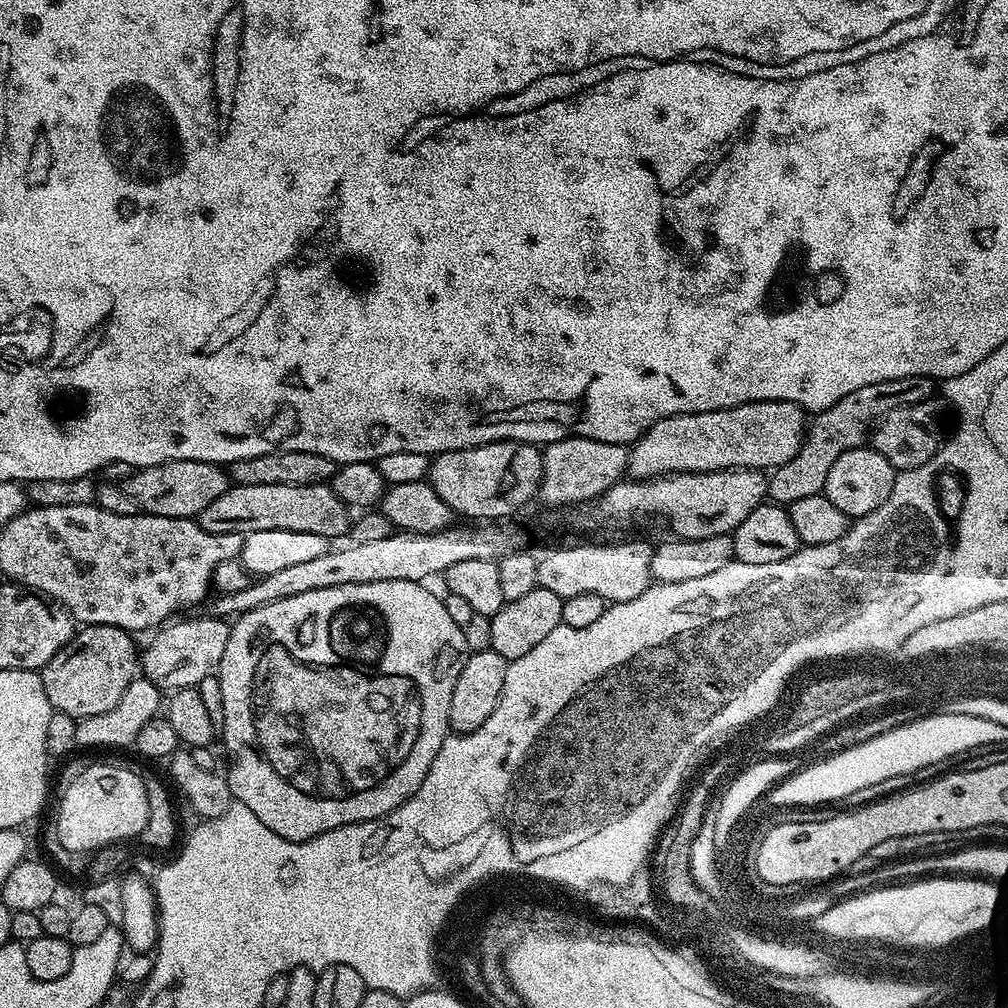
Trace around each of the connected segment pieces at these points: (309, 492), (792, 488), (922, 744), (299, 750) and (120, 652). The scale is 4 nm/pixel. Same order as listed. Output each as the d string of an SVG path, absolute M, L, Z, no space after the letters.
M328 484L314 486L230 486L222 498L214 498L206 510L202 510L198 517L200 527L208 532L239 532L247 534L254 530L298 530L302 534L322 534L335 538L349 531L350 509L334 494Z
M931 376L894 378L874 386L862 386L862 390L854 390L854 394L846 394L839 402L834 402L834 406L815 413L807 425L798 454L794 454L790 462L771 469L767 477L767 499L771 503L787 506L799 502L801 498L821 495L826 486L826 474L830 474L830 466L834 466L834 462L838 462L846 450L865 447L879 417L895 408L933 399L932 387L934 381Z
M942 714L937 720L922 717L831 753L820 768L812 768L812 772L804 772L804 776L797 774L792 784L784 784L784 788L776 792L776 800L820 800L828 806L846 798L846 794L854 794L854 790L866 790L866 786L922 770L922 766L934 766L934 762L961 756L966 750L1003 745L1004 734L1004 726L986 717L971 717L970 714Z
M414 580L330 586L330 590L294 594L294 598L282 598L282 602L270 602L266 606L258 606L258 610L235 617L228 630L226 650L218 669L224 711L222 740L224 736L224 748L232 759L226 779L233 801L250 806L250 810L254 810L254 814L258 814L258 818L274 830L274 834L287 840L309 840L338 826L373 820L402 806L402 802L406 802L418 786L422 786L430 770L430 762L434 762L442 742L450 735L450 694L454 694L454 682L458 682L458 674L462 674L462 666L470 655L463 628L450 618L443 599L424 587L428 586Z
M89 624L81 627L75 633L67 646L58 650L54 658L40 672L42 686L46 690L46 698L50 698L50 706L53 710L62 714L70 714L76 717L77 721L90 718L94 714L106 714L106 710L114 710L126 694L126 686L137 679L138 676L138 648L131 635L122 628L115 628L109 624Z

